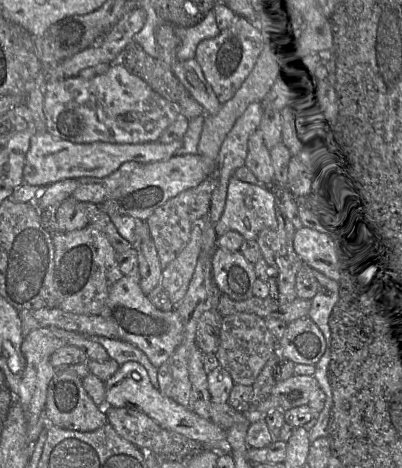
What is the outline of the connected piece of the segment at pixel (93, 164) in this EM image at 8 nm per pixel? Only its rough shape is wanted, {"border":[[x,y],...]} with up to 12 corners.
{"border":[[32,136],[23,181],[104,178],[126,162],[176,155],[171,143],[78,144]]}

